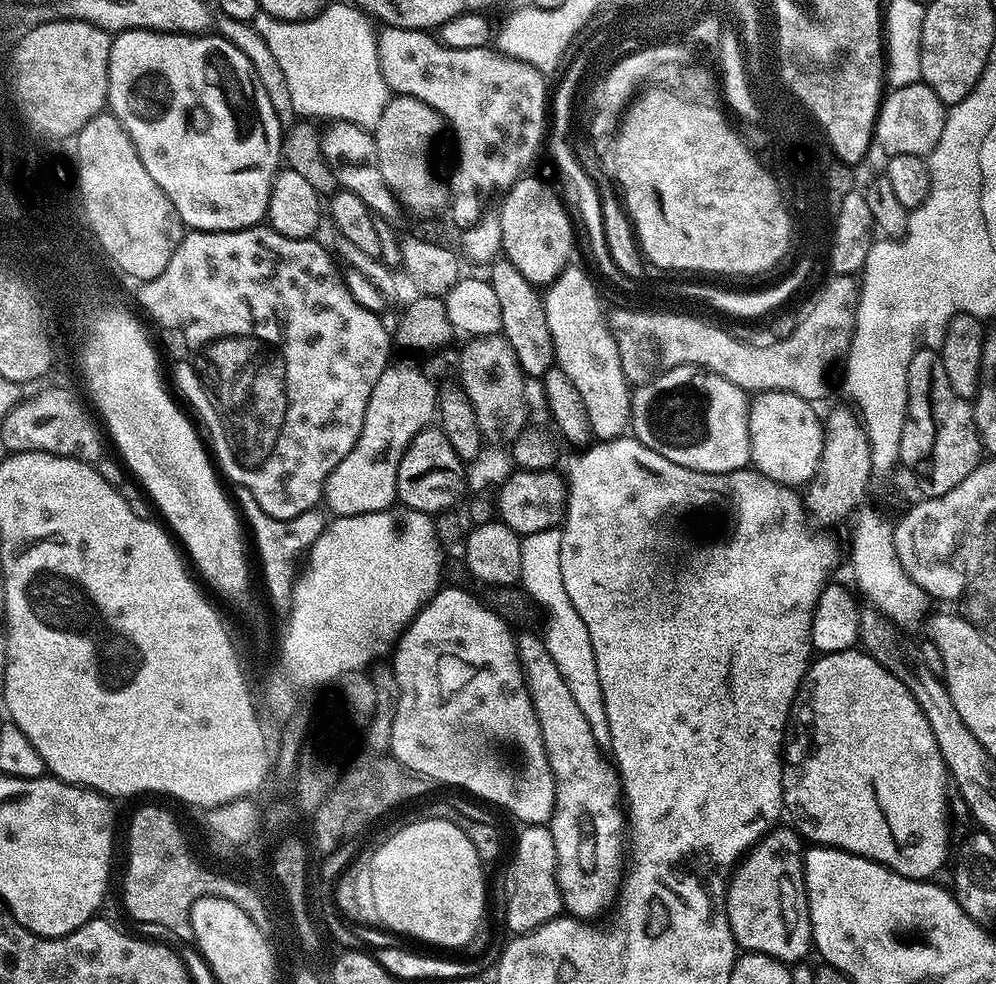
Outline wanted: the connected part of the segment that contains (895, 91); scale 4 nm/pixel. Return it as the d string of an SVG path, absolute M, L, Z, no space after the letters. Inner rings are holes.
M923 82L902 84L891 89L892 93L885 95L880 101L880 113L876 115L876 131L874 140L877 145L888 151L889 157L898 154L914 154L929 157L938 146L938 138L942 138L946 105Z

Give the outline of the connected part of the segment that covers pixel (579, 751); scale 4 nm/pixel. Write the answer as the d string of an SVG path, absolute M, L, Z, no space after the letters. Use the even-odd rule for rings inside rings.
M532 630L521 631L524 633L516 636L516 653L520 659L520 667L524 669L524 684L532 699L534 714L542 730L546 758L550 762L550 770L556 783L556 801L552 811L556 881L560 887L560 897L564 899L564 908L572 911L569 913L573 917L592 922L597 919L595 916L602 915L611 904L613 907L617 903L622 881L626 876L626 812L622 807L622 785L613 761L594 738L590 722L586 722L586 714L578 710L578 702L574 702L574 694L570 694L570 686L566 686L566 678L562 678L558 666L554 666L554 658L550 658L550 650L546 650L543 635L536 633L535 636L528 631Z

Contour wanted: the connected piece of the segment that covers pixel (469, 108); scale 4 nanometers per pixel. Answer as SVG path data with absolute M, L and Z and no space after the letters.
M381 27L376 37L376 45L378 46L378 62L382 66L382 78L386 78L386 86L389 93L397 96L413 96L422 102L426 102L426 106L433 108L446 121L447 127L448 124L452 127L452 132L456 135L456 152L460 155L460 161L456 164L456 173L453 174L452 180L450 176L450 213L452 212L452 220L457 224L457 229L463 230L474 226L486 215L484 200L490 199L495 192L497 194L503 194L509 188L514 187L525 173L531 169L528 167L531 166L532 159L536 156L536 151L539 148L541 151L542 145L545 143L546 113L550 108L550 92L544 89L545 73L537 70L532 64L527 64L525 60L513 60L511 56L505 56L491 47L475 48L474 50L454 50L450 46L440 43L439 39L431 31L421 30L419 28Z

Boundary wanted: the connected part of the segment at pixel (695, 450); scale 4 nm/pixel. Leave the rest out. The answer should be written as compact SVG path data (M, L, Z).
M683 364L677 368L667 368L652 380L647 380L644 384L637 384L631 389L632 394L632 418L630 421L631 435L638 442L642 442L642 446L646 446L650 450L654 450L654 454L662 454L662 458L666 458L670 462L674 462L678 466L688 468L691 472L706 472L710 476L721 476L723 472L737 472L739 468L749 467L752 455L750 454L750 430L748 429L748 406L749 397L738 386L734 386L734 382L726 382L726 378L722 378L718 374L708 371L707 368L695 368L693 364Z

